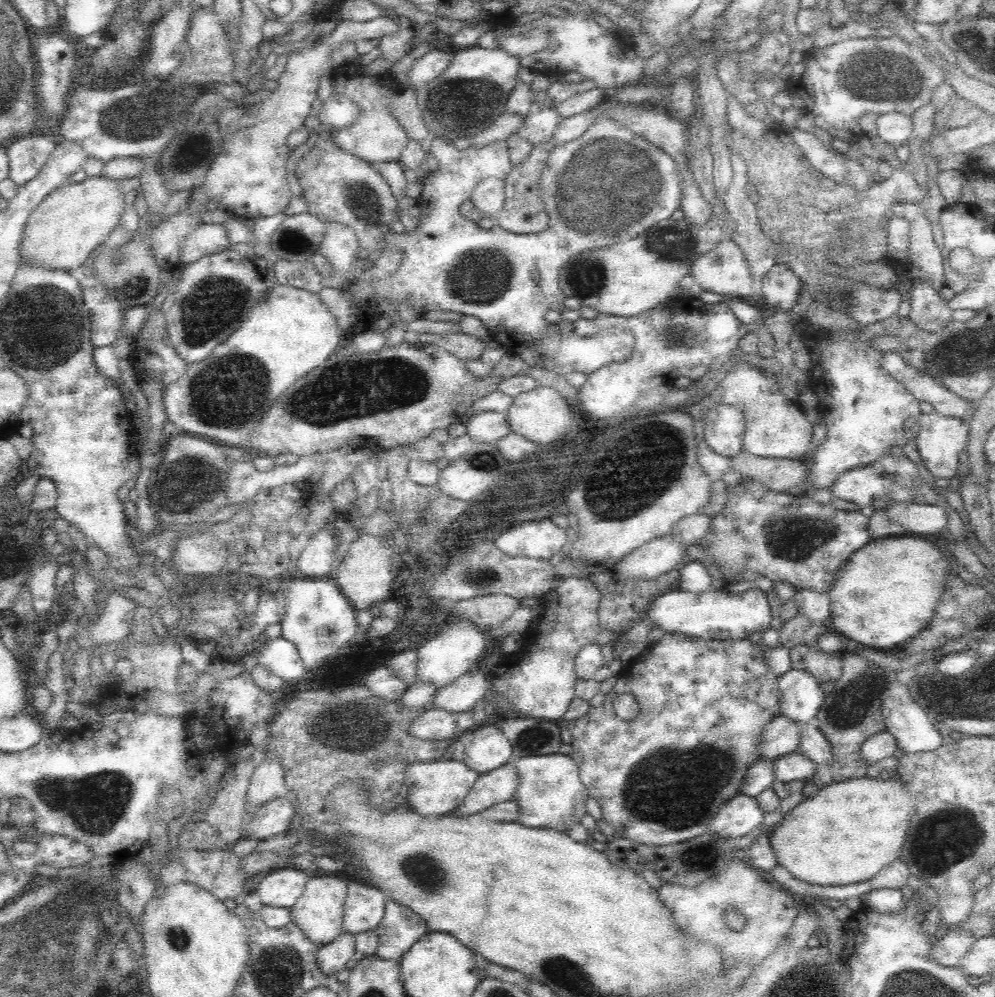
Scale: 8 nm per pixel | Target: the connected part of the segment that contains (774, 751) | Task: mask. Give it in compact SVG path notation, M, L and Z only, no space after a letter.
M781 714L765 724L759 738L759 756L768 760L790 754L800 742L800 727Z

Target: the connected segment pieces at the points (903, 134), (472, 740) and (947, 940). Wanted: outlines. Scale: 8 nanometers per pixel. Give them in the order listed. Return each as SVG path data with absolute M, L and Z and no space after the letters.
M888 113L877 118L877 136L884 142L899 147L913 138L912 115Z
M481 724L474 731L468 729L457 736L464 745L463 763L478 774L511 762L513 746L496 724Z
M956 925L947 931L941 938L936 938L937 941L932 948L930 959L940 966L954 968L959 966L959 961L972 948L976 939L962 925Z

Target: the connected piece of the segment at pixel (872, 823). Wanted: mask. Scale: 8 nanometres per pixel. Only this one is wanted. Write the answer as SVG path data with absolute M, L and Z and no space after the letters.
M850 778L821 788L814 796L805 797L796 808L784 813L782 822L769 830L770 846L777 864L784 866L798 880L826 887L862 882L866 878L872 878L880 868L898 858L910 812L910 794L899 780L892 782L890 779Z

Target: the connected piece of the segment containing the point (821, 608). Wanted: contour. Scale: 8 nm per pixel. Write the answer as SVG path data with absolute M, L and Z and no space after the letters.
M797 589L794 595L794 604L797 614L805 616L816 626L824 626L826 618L831 616L830 597L827 592Z

